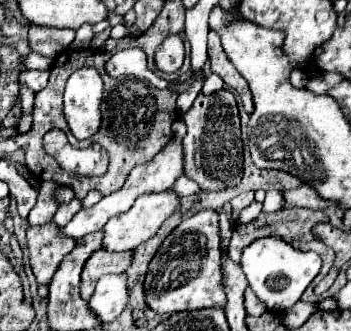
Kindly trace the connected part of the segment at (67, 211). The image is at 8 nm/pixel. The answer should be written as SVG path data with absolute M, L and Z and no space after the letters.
M74 199L70 205L58 207L58 211L54 213L54 219L52 219L52 221L54 221L58 227L62 227L62 225L66 225L78 211L80 211L80 201Z

